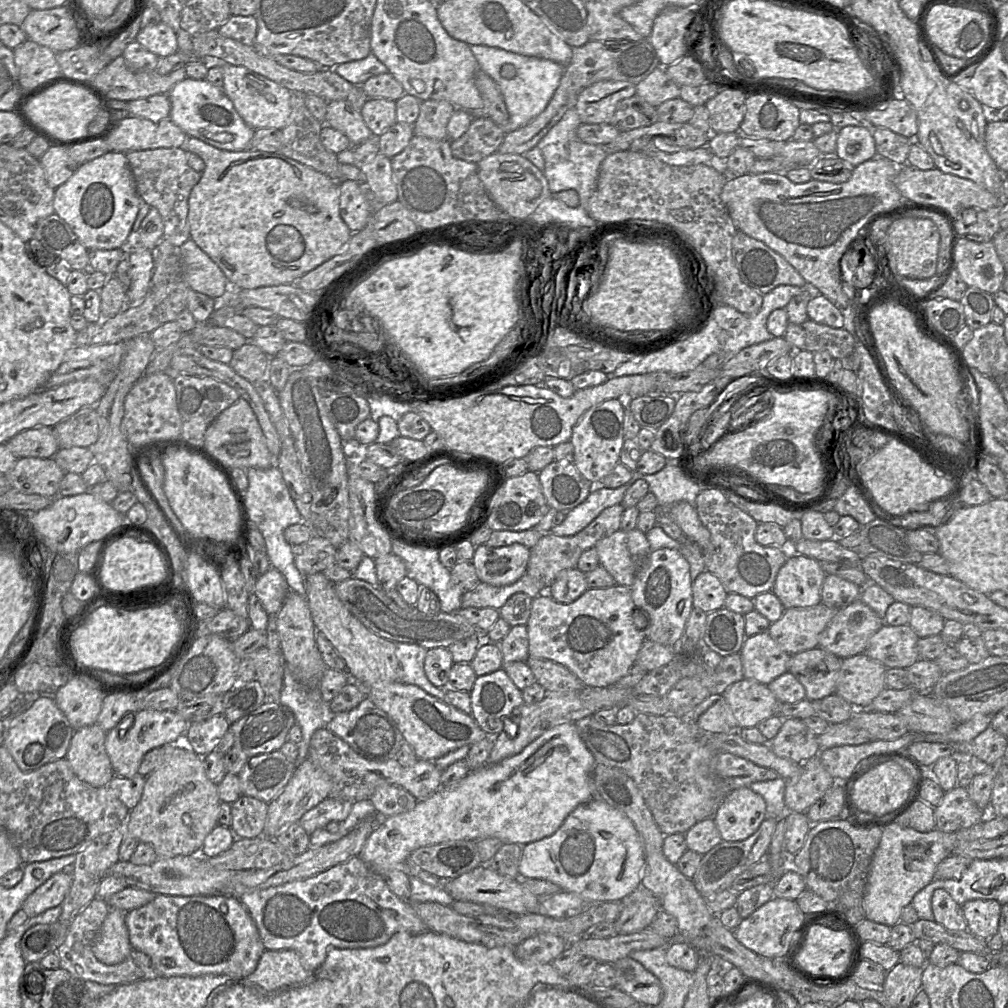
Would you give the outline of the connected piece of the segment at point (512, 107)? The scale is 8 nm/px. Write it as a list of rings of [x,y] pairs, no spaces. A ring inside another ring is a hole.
[[[470,45],[470,49],[479,69],[496,82],[502,93],[509,113],[507,124],[499,126],[505,134],[527,125],[545,110],[559,86],[565,69],[564,66],[551,60],[528,57],[496,47]]]

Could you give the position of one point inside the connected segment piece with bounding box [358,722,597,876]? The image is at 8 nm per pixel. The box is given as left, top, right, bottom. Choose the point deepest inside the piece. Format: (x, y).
(524, 798)

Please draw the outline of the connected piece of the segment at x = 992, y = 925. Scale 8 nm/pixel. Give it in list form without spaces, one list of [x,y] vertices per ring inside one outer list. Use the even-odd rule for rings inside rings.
[[[975,899],[965,902],[961,907],[968,930],[972,934],[987,940],[998,933],[1002,908],[998,901]]]

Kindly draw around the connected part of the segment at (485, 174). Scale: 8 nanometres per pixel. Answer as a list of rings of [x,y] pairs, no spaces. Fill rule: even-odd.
[[[496,152],[482,159],[477,165],[479,179],[490,199],[513,218],[529,220],[528,217],[536,210],[539,204],[550,196],[545,175],[523,155]]]

